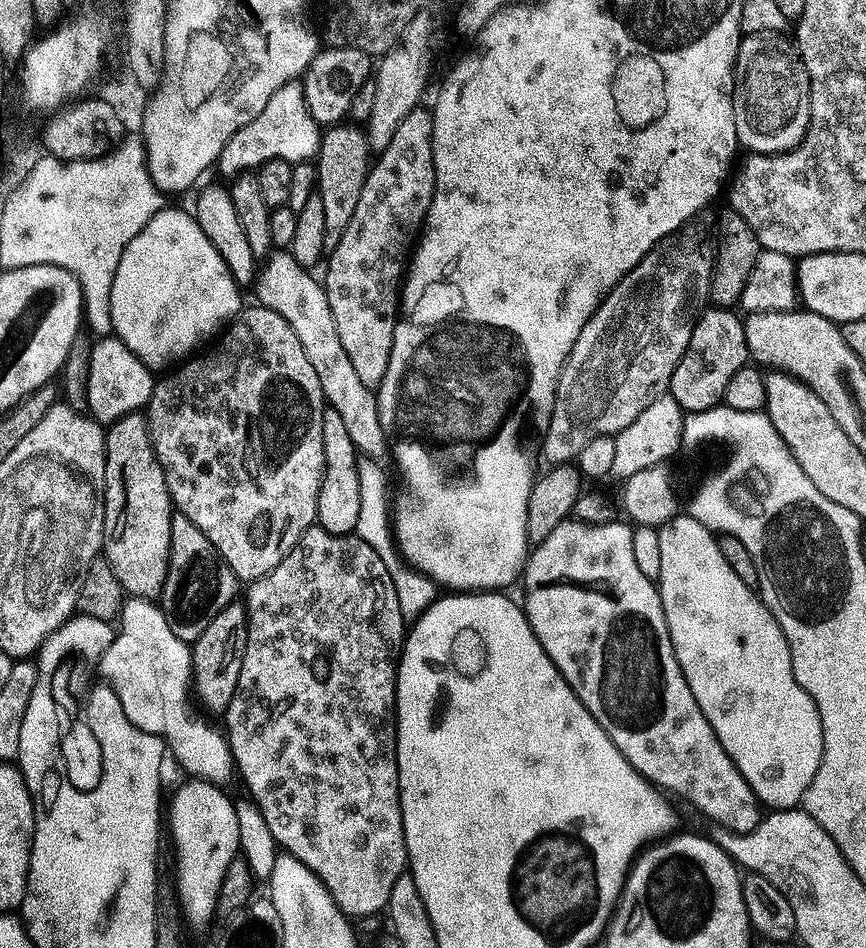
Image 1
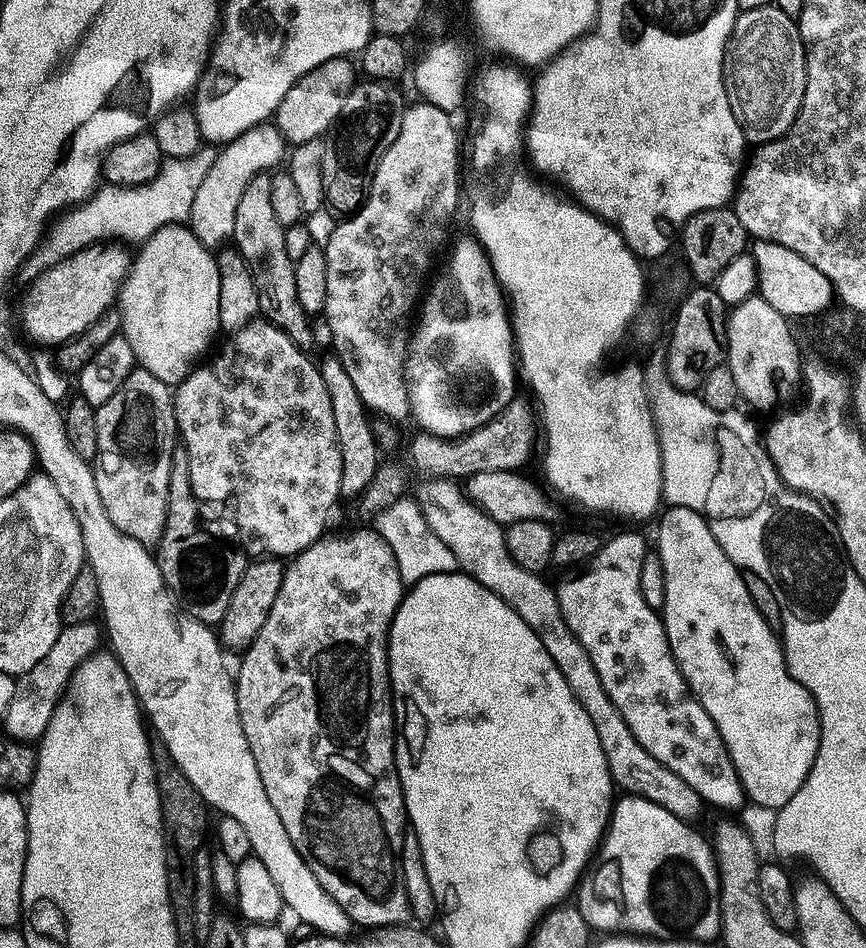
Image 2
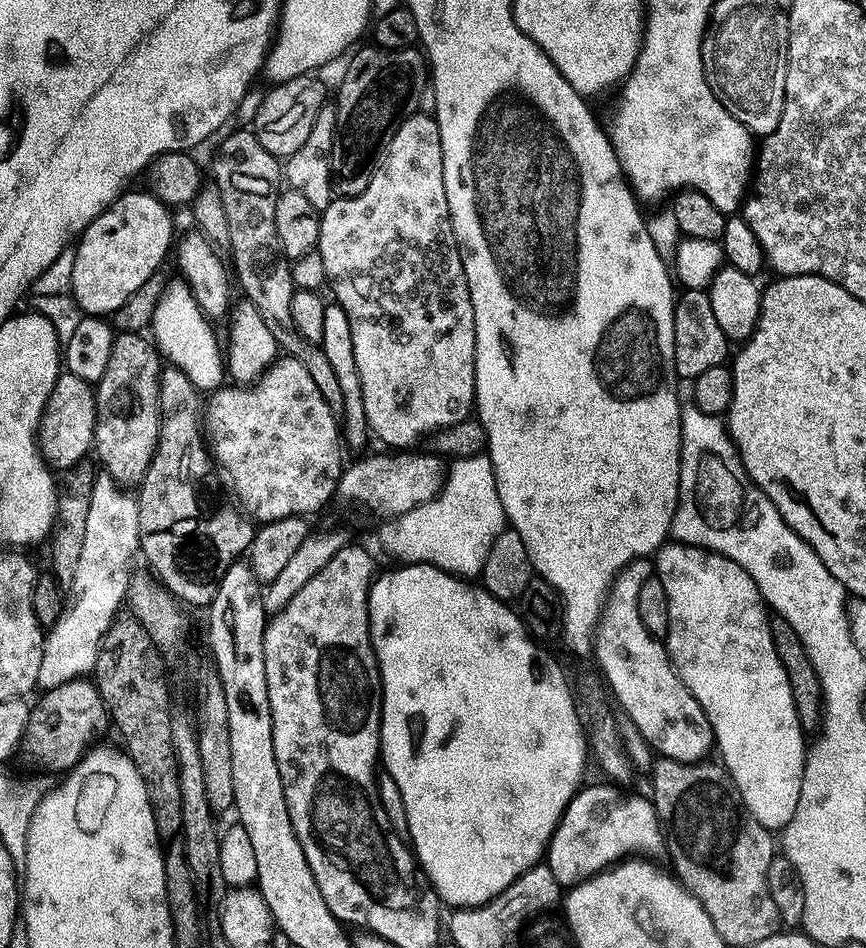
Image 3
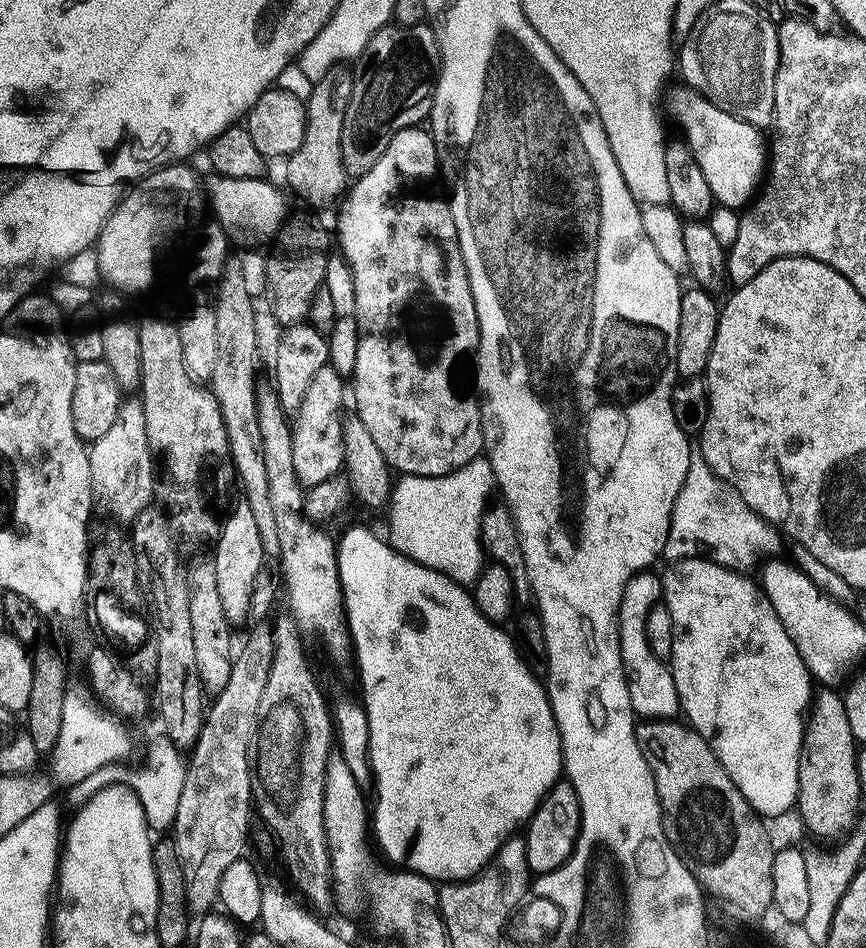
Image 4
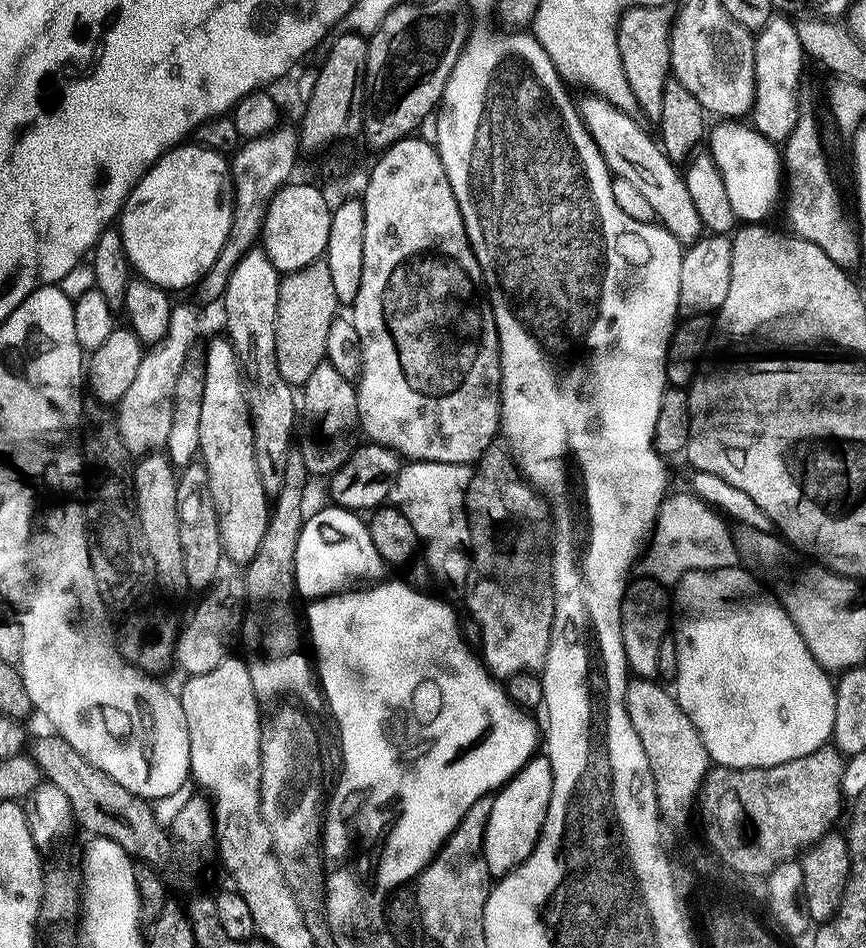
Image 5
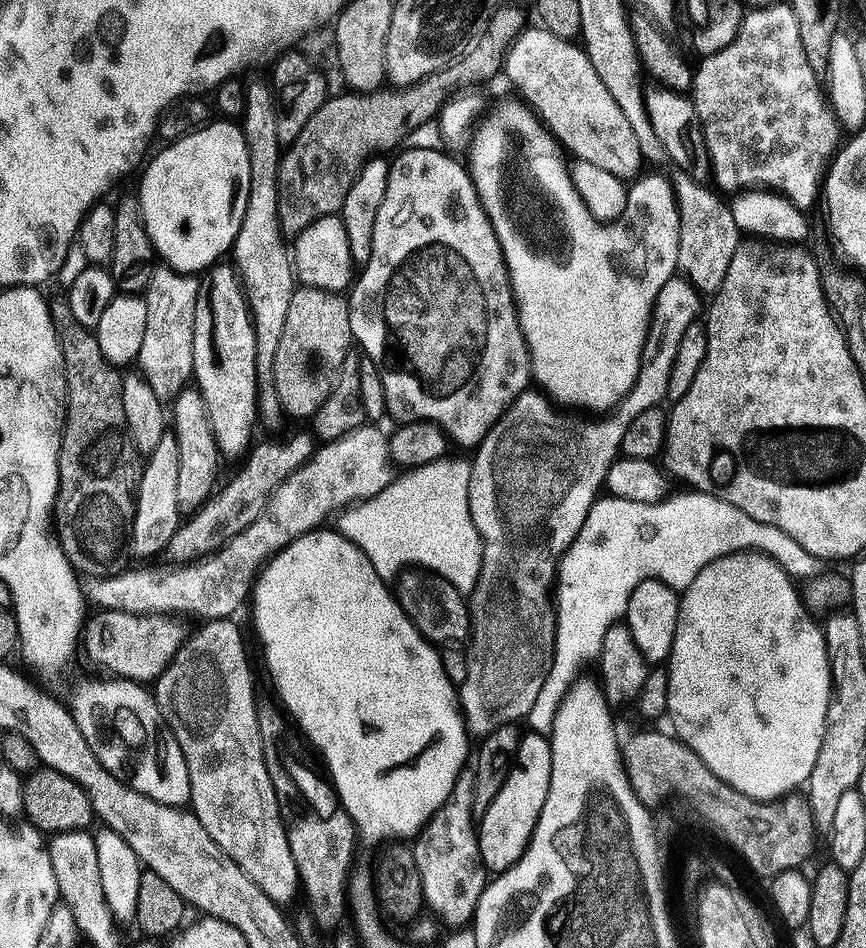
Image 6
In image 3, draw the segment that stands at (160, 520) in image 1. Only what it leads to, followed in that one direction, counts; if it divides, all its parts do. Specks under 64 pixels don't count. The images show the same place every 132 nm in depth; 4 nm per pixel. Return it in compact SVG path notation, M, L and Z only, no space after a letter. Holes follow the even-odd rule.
M121 332L114 342L114 352L110 354L110 366L106 369L106 378L102 378L96 394L95 455L100 455L99 463L105 464L107 475L125 486L140 486L144 476L154 462L158 442L162 434L162 402L160 401L160 374L162 357L159 348L147 335L138 332Z

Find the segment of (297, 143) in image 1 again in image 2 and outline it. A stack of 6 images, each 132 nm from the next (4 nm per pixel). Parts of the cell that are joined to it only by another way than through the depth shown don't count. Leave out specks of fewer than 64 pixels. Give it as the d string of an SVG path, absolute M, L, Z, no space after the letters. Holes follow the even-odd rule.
M271 123L262 124L259 128L251 128L246 134L219 149L217 162L210 169L198 194L195 195L190 227L208 249L220 250L229 243L234 234L234 218L238 214L238 205L242 202L242 194L246 194L246 186L255 176L271 173L285 163L286 141L283 134Z

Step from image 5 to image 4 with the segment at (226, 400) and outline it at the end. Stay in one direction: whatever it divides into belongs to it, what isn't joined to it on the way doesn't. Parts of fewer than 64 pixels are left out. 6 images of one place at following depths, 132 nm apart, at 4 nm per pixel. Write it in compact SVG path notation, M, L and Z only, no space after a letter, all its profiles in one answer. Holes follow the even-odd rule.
M240 502L235 508L236 505L231 509L227 519L223 521L220 539L214 544L214 549L216 548L214 559L218 570L218 590L222 597L222 607L226 610L226 618L234 626L240 626L240 624L249 623L255 582L259 572L266 567L266 557L257 520L254 519L250 506L245 502Z

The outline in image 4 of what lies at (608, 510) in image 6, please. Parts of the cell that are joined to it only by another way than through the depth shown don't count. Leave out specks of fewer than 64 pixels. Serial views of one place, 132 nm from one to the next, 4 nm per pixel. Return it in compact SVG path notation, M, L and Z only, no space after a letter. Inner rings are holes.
M702 458L693 459L690 474L674 506L666 549L669 561L705 556L715 564L740 566L736 564L754 563L756 556L776 558L781 555L781 533L744 503L728 504L727 494L724 481L714 470L710 470L708 463Z

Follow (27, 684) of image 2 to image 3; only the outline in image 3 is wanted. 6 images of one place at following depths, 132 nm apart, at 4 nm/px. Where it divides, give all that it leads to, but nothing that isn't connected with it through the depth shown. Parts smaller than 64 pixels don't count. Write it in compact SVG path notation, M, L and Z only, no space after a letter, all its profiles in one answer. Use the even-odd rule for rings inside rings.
M97 475L90 502L90 518L86 518L86 546L82 546L78 574L70 585L72 605L69 603L63 609L44 642L42 670L38 670L38 685L44 692L52 692L58 686L95 673L106 634L121 613L120 603L129 599L134 579L132 567L141 551L140 502L128 492L131 491L111 476Z

